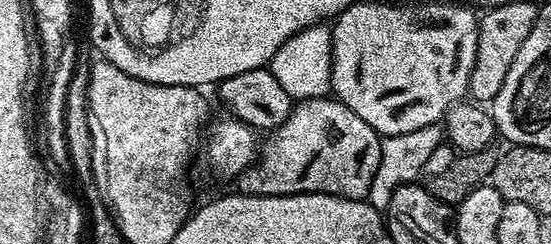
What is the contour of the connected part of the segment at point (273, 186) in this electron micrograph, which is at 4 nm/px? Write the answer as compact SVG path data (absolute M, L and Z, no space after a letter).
M333 96L304 98L294 103L294 111L261 143L254 165L237 175L237 189L252 196L292 196L293 194L331 194L341 198L369 199L372 180L380 168L382 138L352 108Z

